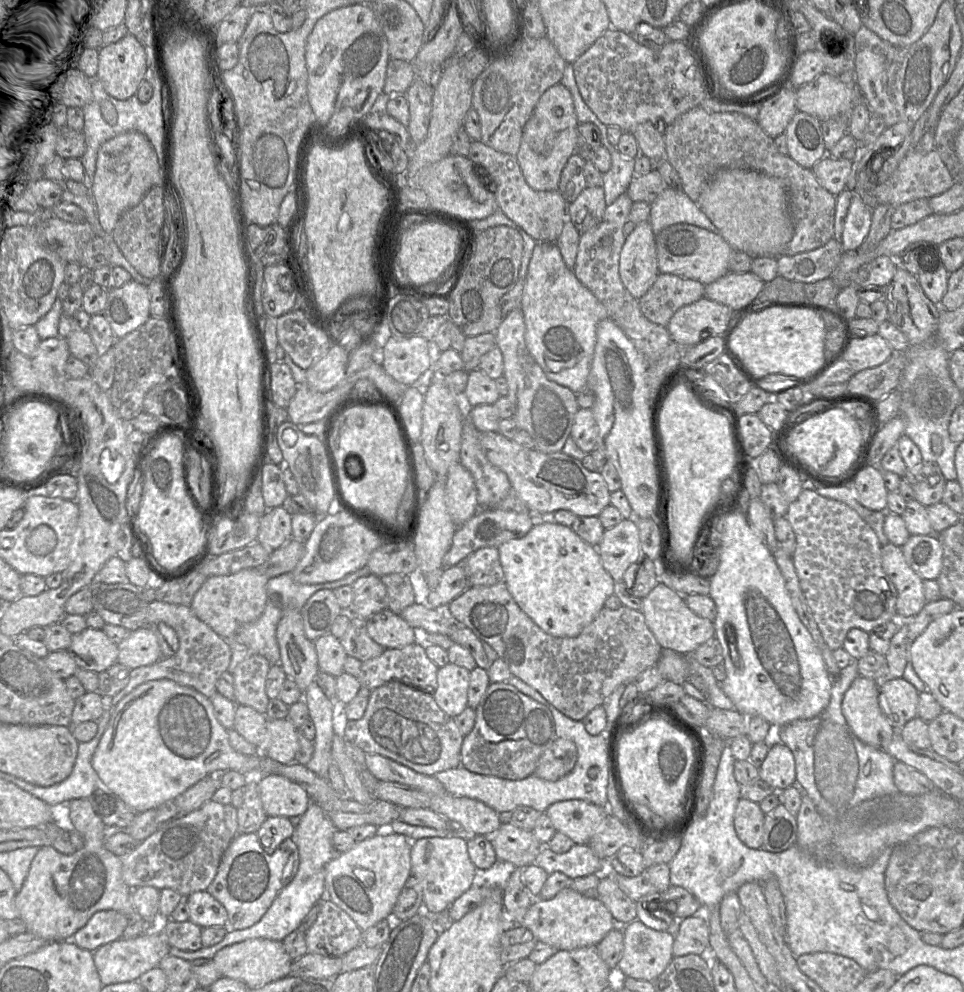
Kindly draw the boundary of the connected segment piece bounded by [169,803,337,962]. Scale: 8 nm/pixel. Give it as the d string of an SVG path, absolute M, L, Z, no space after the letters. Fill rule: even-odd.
M310 803L307 810L300 816L299 823L291 836L299 852L298 870L291 882L278 893L263 917L249 928L243 930L228 929L222 941L213 946L202 947L197 951L183 951L170 947L169 955L191 962L195 959L212 959L224 947L249 939L262 938L283 941L288 934L299 927L314 904L326 898L325 866L337 855L332 844L333 835L336 830L337 828L332 823L328 813L319 805Z

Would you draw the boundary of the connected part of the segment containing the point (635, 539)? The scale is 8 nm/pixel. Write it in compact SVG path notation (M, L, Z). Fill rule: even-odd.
M623 519L614 527L605 529L597 549L604 569L615 582L622 580L627 568L642 556L637 525L631 519Z

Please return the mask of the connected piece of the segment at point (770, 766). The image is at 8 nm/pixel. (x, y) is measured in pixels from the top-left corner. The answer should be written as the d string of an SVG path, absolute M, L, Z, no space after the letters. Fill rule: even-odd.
M784 743L769 748L759 768L759 778L781 792L796 780L795 760L791 750Z

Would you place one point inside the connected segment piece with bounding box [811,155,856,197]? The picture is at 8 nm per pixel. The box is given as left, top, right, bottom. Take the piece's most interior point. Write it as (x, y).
(832, 174)

